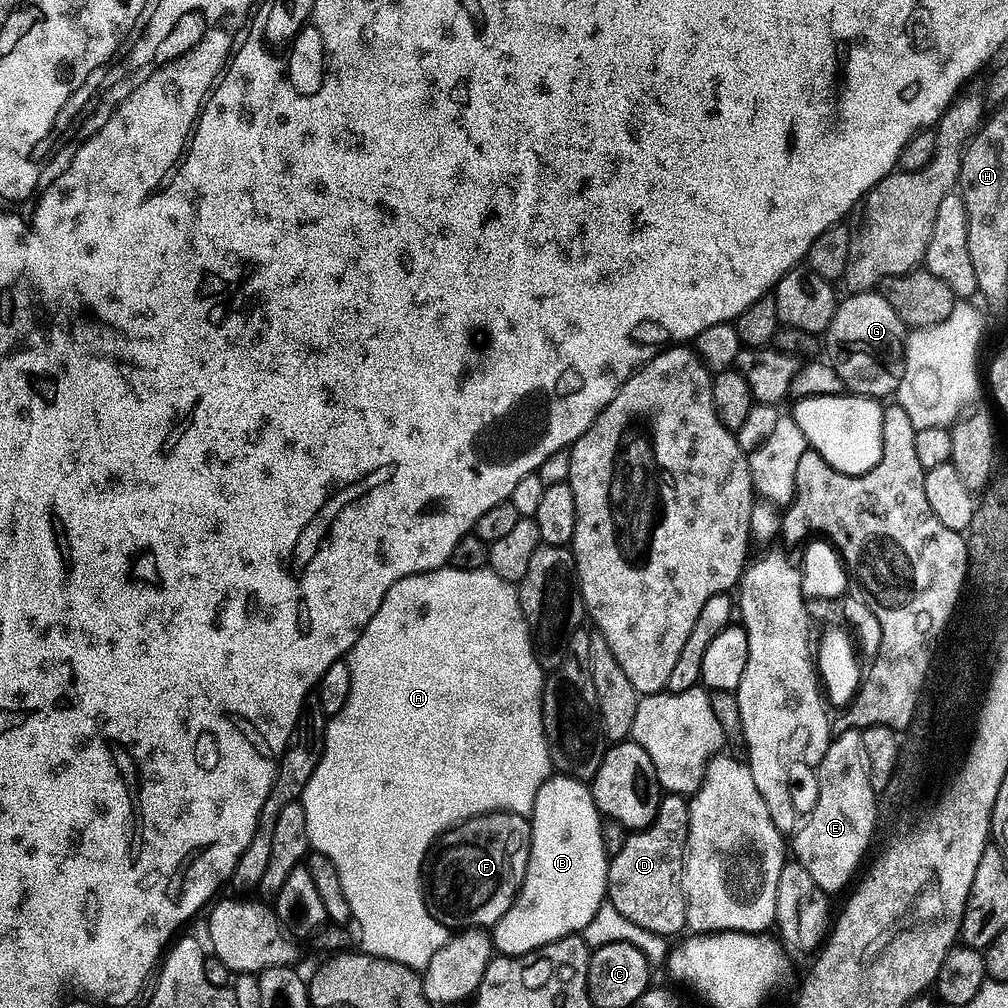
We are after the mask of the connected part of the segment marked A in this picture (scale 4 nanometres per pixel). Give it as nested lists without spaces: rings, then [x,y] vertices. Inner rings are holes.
[[[451,566],[442,567],[436,572],[423,572],[395,584],[386,594],[378,614],[374,614],[370,626],[366,626],[362,638],[358,638],[352,647],[347,657],[352,679],[350,702],[346,702],[346,710],[342,710],[342,714],[329,719],[324,757],[314,778],[310,778],[304,788],[302,803],[306,810],[306,830],[311,851],[326,857],[342,878],[342,890],[346,890],[346,902],[350,902],[355,927],[360,927],[364,935],[362,948],[367,955],[393,960],[407,968],[426,969],[431,959],[447,946],[450,939],[449,929],[428,913],[428,904],[424,901],[426,884],[420,881],[420,871],[424,868],[428,851],[431,848],[433,851],[444,833],[453,831],[465,820],[486,816],[490,812],[512,812],[516,816],[531,817],[532,811],[536,809],[538,790],[542,790],[542,786],[552,779],[554,769],[548,735],[544,732],[546,673],[540,667],[537,649],[532,647],[534,641],[522,614],[519,591],[495,576],[491,570],[467,572]]]

